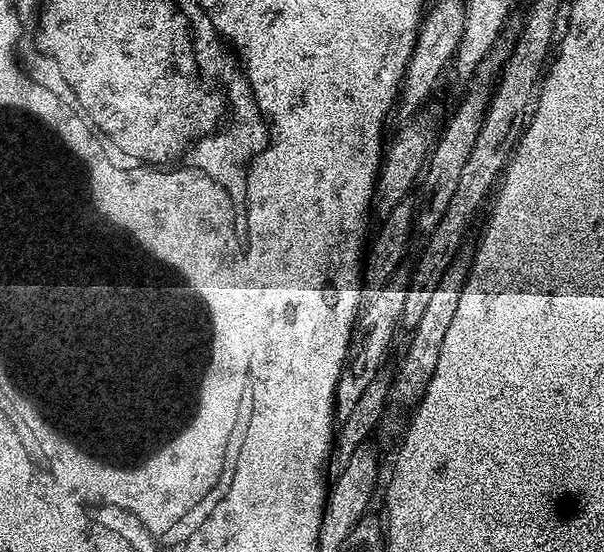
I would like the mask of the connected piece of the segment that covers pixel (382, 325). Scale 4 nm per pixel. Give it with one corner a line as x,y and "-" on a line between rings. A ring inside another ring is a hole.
399,272
386,283
373,291
374,299
369,299
368,304
363,305
357,322
354,324
354,334
350,337
350,347
346,353
346,365
342,367
342,375
336,384
334,393
334,409
339,419
346,418
356,400
360,400
368,387
372,384
376,374
387,365
386,357
390,354
390,345
394,342
394,334
399,333
398,321
400,312
404,312
404,298
408,278
405,273

